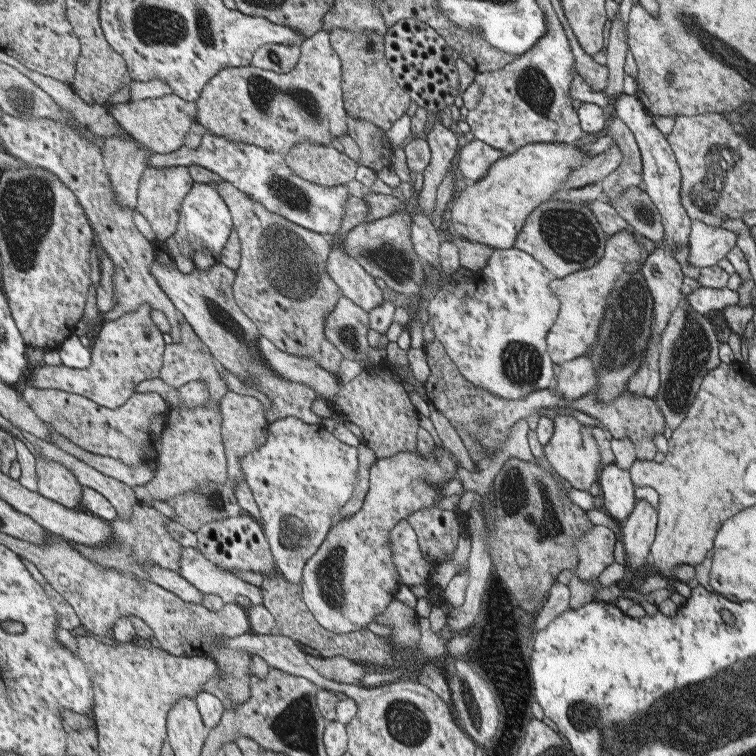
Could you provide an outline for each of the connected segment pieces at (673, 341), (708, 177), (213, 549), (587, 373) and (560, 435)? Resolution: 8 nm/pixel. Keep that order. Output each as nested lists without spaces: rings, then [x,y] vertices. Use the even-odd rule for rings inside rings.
[[[683,297],[673,310],[667,329],[660,340],[660,390],[656,393],[658,406],[665,423],[674,430],[684,420],[688,409],[692,407],[693,398],[702,385],[702,378],[718,368],[720,358],[718,347],[721,345],[716,330],[704,314],[696,312]]]
[[[726,140],[726,144],[722,144],[722,142],[712,144],[710,152],[704,156],[704,162],[706,162],[704,180],[698,182],[692,189],[690,198],[692,198],[694,206],[698,206],[698,210],[704,212],[705,223],[708,225],[722,227],[722,224],[727,220],[722,214],[714,214],[714,210],[716,210],[716,204],[722,196],[726,176],[738,160],[740,160],[738,150],[730,148],[728,140]]]
[[[248,514],[224,518],[203,524],[194,532],[198,539],[198,550],[213,563],[227,571],[259,572],[263,576],[278,571],[277,562],[271,551],[270,543],[264,534],[263,526]]]
[[[579,357],[562,365],[555,365],[555,384],[548,388],[566,400],[576,400],[598,385],[597,369],[590,358]]]
[[[557,415],[553,422],[554,432],[551,441],[544,445],[544,458],[559,474],[558,476],[567,480],[574,489],[588,491],[588,488],[598,479],[598,464],[600,464],[598,447],[602,439],[593,428],[582,425],[572,416]]]

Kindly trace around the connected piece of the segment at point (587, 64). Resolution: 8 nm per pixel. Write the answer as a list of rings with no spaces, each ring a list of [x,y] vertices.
[[[564,24],[570,46],[580,58],[580,76],[586,80],[591,89],[596,92],[603,91],[608,84],[609,68],[606,65],[598,64],[593,57],[586,54],[585,50],[579,45],[578,39],[574,36],[572,24]]]

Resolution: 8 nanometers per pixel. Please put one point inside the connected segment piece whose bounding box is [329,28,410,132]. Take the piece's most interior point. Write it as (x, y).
(370, 92)

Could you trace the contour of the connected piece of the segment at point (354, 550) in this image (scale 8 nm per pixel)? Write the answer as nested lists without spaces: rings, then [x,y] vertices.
[[[444,447],[433,448],[431,456],[424,458],[422,454],[417,454],[416,452],[399,452],[394,456],[388,458],[378,459],[374,465],[371,466],[370,470],[370,486],[368,486],[367,496],[363,502],[363,508],[359,510],[358,513],[353,514],[351,517],[346,517],[344,520],[337,520],[333,528],[330,530],[328,537],[321,548],[317,550],[315,556],[309,558],[306,564],[306,568],[303,573],[303,580],[301,580],[300,585],[302,592],[304,593],[304,602],[308,603],[311,608],[312,614],[315,614],[316,619],[319,620],[320,625],[337,634],[357,632],[366,628],[368,624],[375,621],[375,618],[388,608],[388,604],[395,599],[395,594],[400,590],[400,585],[402,584],[400,574],[396,568],[396,562],[393,559],[393,550],[389,545],[391,542],[391,531],[394,530],[395,526],[399,524],[400,521],[404,521],[409,517],[410,514],[419,511],[420,509],[429,509],[430,507],[436,507],[439,500],[443,498],[442,486],[446,482],[452,481],[457,478],[457,467],[460,466],[458,459]]]

